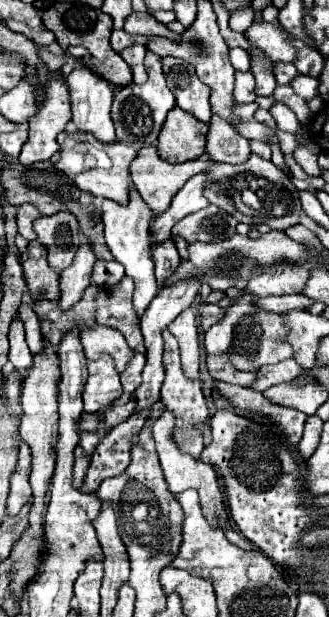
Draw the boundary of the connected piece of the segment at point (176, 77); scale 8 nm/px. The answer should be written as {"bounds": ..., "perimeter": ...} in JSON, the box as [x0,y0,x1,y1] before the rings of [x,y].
{"bounds":[161,56,213,122],"perimeter":[[[165,56],[161,62],[167,84],[175,92],[177,106],[193,114],[197,120],[209,122],[213,114],[209,104],[209,86],[197,78],[195,66],[169,56]]]}

